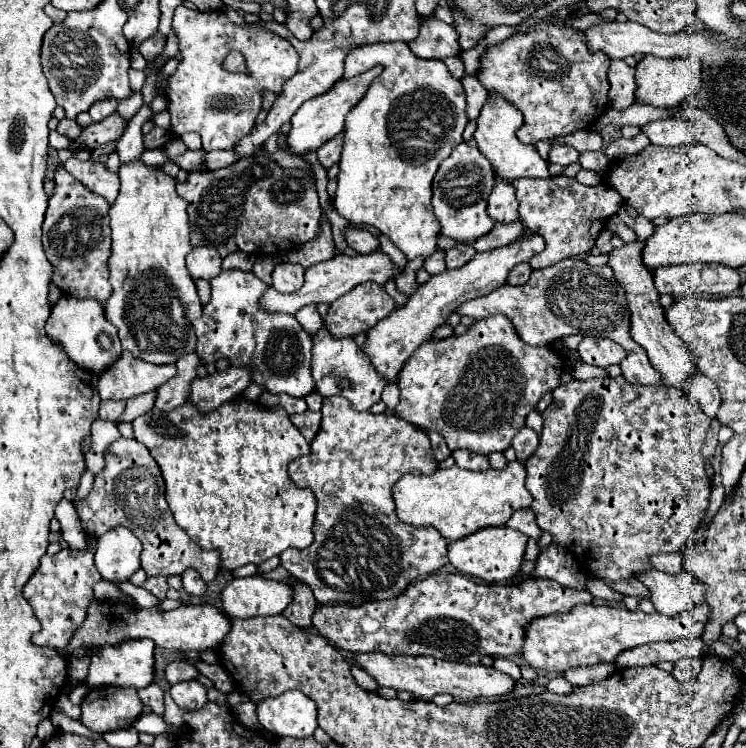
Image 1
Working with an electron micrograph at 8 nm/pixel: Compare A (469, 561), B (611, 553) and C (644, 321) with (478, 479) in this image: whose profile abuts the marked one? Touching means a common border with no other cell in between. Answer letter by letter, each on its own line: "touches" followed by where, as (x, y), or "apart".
A: touches (476, 531)
B: touches (525, 485)
C: apart

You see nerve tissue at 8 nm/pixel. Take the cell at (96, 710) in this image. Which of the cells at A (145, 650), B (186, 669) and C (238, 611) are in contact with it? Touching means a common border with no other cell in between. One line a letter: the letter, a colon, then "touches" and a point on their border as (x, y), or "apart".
A: touches (114, 686)
B: apart
C: apart

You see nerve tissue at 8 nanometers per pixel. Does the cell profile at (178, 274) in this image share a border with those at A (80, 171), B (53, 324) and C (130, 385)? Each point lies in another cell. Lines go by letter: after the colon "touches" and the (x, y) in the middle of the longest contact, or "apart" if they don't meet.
A: touches (118, 189)
B: touches (114, 326)
C: touches (146, 361)

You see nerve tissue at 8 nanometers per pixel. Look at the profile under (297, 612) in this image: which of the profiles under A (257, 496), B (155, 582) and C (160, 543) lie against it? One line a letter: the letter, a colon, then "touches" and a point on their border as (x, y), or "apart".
A: apart
B: apart
C: apart

